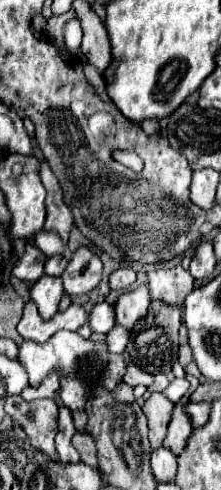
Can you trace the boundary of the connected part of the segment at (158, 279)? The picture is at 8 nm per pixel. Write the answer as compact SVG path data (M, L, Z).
M182 265L172 269L148 271L148 289L152 299L162 299L172 305L182 305L186 295L194 289L194 277Z

